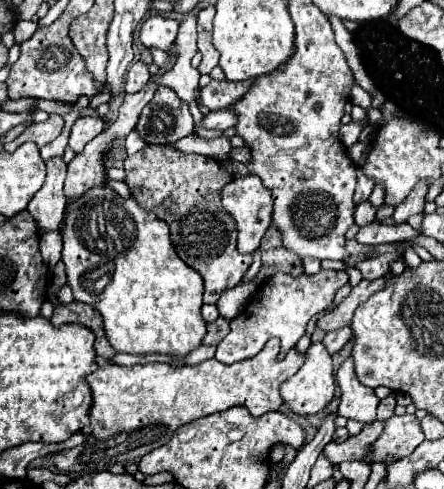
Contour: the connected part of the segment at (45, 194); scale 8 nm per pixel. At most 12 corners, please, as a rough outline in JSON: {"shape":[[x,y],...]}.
{"shape":[[62,157],[46,161],[46,181],[28,213],[46,231],[64,219]]}

